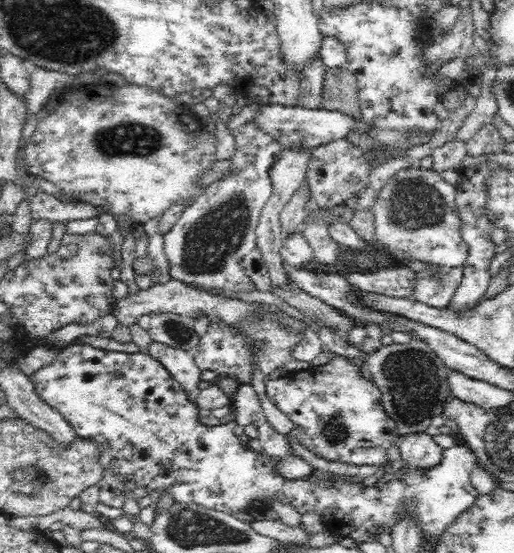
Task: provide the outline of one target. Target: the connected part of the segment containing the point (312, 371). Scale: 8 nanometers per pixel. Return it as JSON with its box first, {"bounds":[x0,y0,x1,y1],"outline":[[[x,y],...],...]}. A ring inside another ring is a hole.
{"bounds":[266,355,400,466],"outline":[[[335,355],[335,358],[324,364],[323,366],[302,366],[300,370],[296,371],[286,371],[286,373],[277,379],[269,379],[269,382],[266,382],[267,396],[281,412],[284,412],[291,422],[293,422],[294,427],[292,428],[291,433],[288,436],[293,436],[297,438],[299,443],[302,446],[306,446],[313,454],[317,456],[321,456],[321,458],[325,458],[329,462],[343,462],[345,464],[355,464],[357,466],[361,466],[367,464],[380,466],[381,464],[385,464],[387,462],[387,450],[391,448],[391,446],[396,444],[397,438],[400,436],[399,431],[397,430],[396,422],[387,414],[385,407],[382,405],[381,400],[381,390],[377,388],[377,386],[373,383],[373,381],[366,380],[363,375],[359,372],[359,368],[362,366],[365,367],[364,360],[362,358],[348,358],[345,356]]]}

